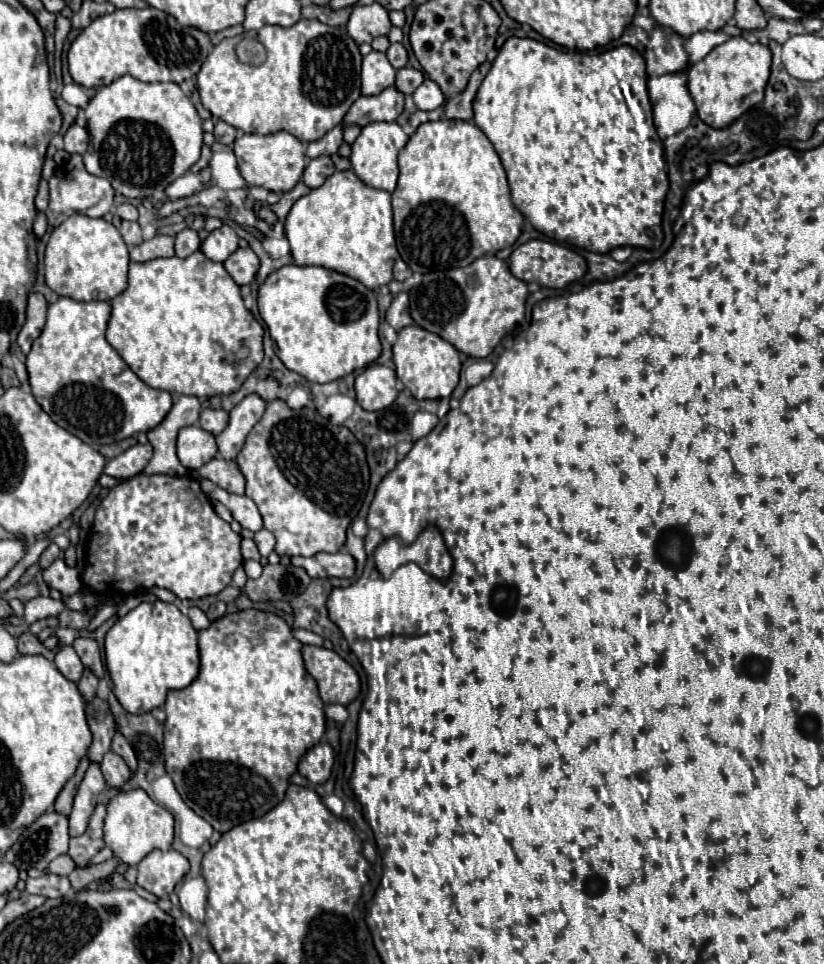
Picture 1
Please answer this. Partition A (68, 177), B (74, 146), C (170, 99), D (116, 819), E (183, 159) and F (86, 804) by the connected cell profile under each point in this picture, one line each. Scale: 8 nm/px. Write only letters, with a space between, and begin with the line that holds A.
A
B
C E
D
F

